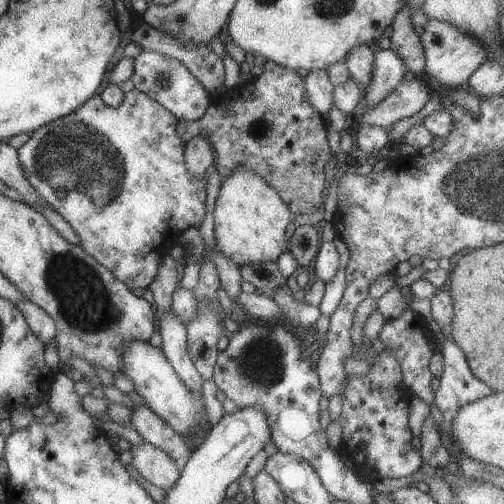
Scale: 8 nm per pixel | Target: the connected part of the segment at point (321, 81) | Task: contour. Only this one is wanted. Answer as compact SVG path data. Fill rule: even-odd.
M323 69L310 70L304 77L304 91L307 95L307 102L320 114L329 112L331 106L333 106L333 89L328 74Z

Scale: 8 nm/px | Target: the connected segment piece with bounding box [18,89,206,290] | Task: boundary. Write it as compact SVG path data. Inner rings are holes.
M132 89L130 92L125 93L121 104L115 108L108 107L100 99L100 95L95 93L85 101L85 104L79 110L37 129L32 133L28 141L18 148L21 164L24 166L27 178L35 187L35 190L71 224L73 230L80 236L79 245L92 255L98 263L109 269L115 278L125 283L125 286L128 286L129 290L148 288L148 284L156 277L157 267L162 259L159 253L169 248L171 232L179 234L179 232L183 232L188 228L198 228L206 213L206 189L204 181L200 184L201 180L197 180L194 176L191 176L185 166L183 156L185 142L177 134L177 121L173 114L141 91Z

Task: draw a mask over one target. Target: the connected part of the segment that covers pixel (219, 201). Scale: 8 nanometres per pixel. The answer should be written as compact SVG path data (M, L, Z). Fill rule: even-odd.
M236 166L221 182L213 207L215 246L238 266L277 261L286 248L285 228L295 220L278 192L252 168Z

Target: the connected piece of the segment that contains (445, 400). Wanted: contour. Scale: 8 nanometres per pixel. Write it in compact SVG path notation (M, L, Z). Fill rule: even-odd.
M445 339L443 346L438 348L441 356L444 360L444 369L439 378L439 385L437 391L434 393L434 406L437 406L439 412L441 412L440 428L449 436L452 445L461 452L458 442L451 436L452 420L455 418L457 411L464 405L480 398L493 394L491 390L484 382L481 382L469 368L463 351L449 339Z

